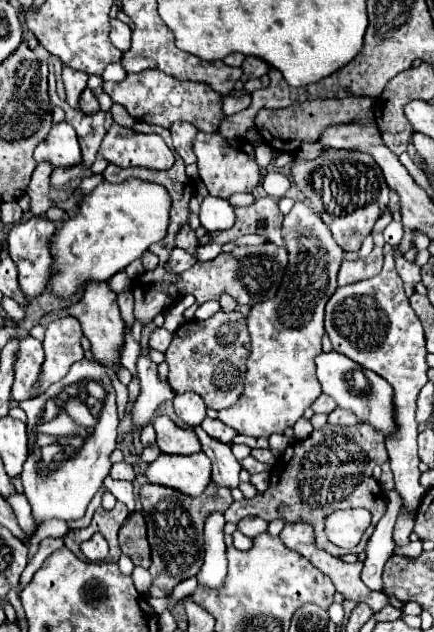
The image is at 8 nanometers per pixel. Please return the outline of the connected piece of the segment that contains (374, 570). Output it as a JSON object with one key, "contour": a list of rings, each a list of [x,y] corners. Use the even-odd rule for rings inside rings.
{"contour":[[[388,491],[386,499],[388,499],[388,511],[374,527],[374,533],[368,539],[366,549],[364,549],[366,559],[364,559],[364,569],[362,569],[362,581],[370,589],[376,589],[376,591],[382,589],[380,577],[382,577],[384,563],[394,555],[394,549],[396,549],[392,531],[398,517],[398,497],[394,497],[394,491]]]}

